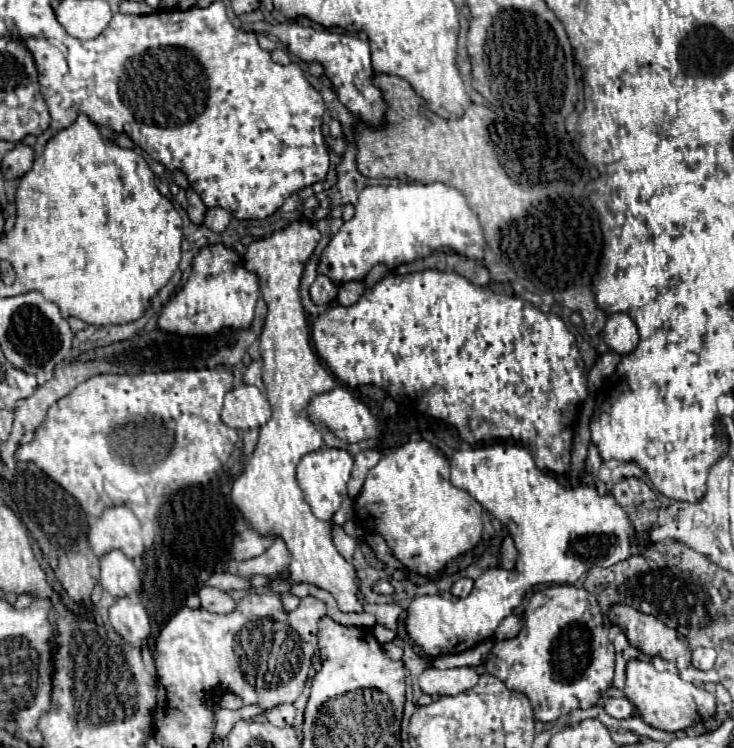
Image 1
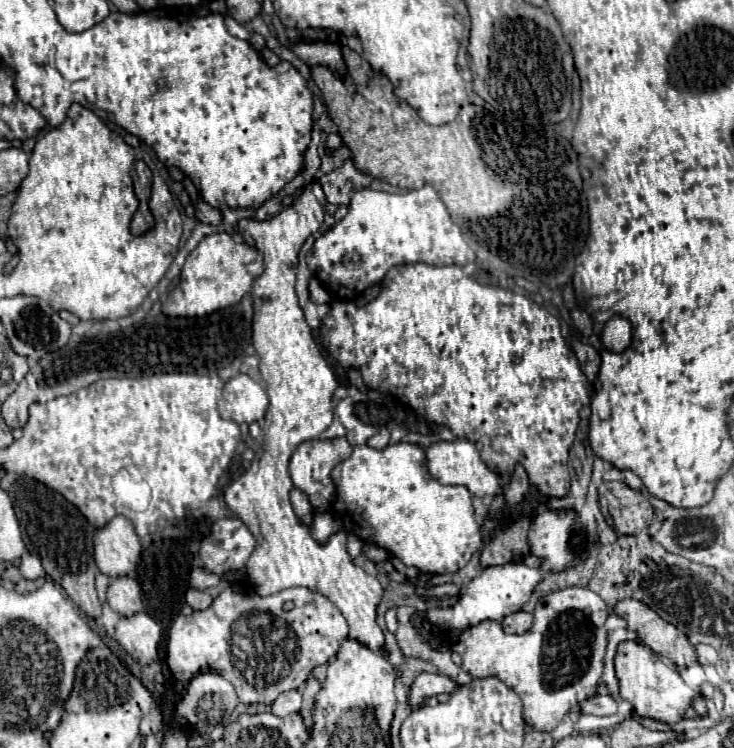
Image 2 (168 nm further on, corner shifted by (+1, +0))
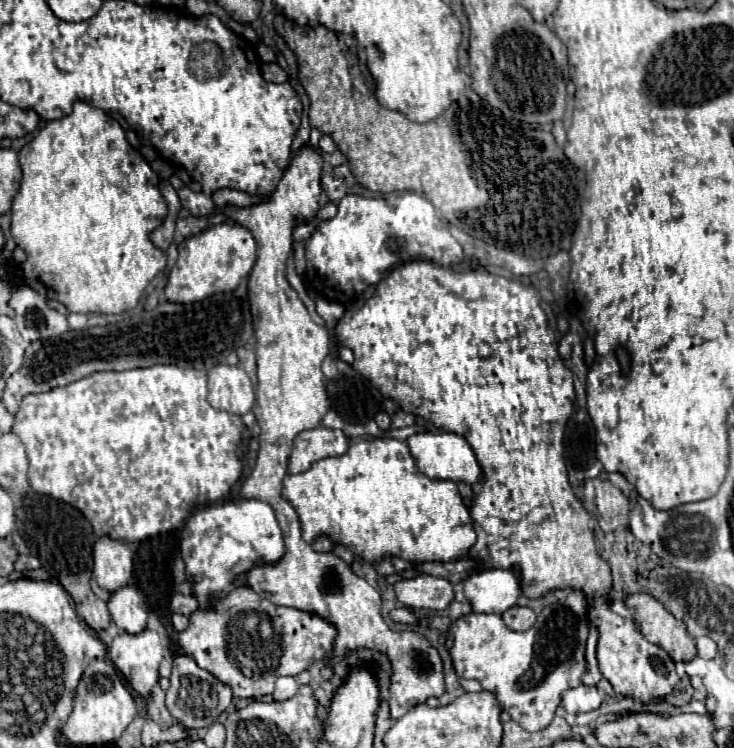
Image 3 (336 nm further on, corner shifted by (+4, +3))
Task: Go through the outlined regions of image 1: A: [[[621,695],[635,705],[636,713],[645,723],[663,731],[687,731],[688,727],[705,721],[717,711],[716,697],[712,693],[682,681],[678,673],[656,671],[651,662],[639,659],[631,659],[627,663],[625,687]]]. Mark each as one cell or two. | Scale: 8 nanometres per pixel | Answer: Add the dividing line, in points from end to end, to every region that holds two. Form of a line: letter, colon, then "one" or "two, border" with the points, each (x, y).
A: one

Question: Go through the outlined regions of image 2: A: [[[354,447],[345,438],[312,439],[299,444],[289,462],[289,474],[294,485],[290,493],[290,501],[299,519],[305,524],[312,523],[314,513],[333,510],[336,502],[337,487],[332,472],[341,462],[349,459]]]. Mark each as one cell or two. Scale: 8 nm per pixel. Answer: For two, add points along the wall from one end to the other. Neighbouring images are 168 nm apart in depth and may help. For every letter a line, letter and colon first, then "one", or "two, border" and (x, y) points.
A: two, border (294, 488), (296, 487), (305, 495), (314, 512)

